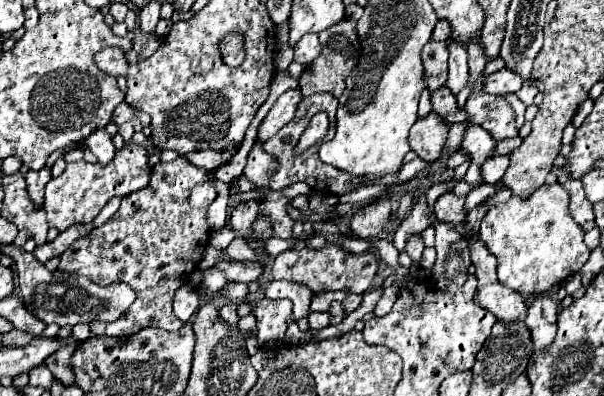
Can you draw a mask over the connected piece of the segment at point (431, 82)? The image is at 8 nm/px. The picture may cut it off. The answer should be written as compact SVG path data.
M430 40L422 48L422 64L424 64L424 74L426 74L426 84L428 90L434 92L446 84L448 78L448 48L444 42L434 42Z

